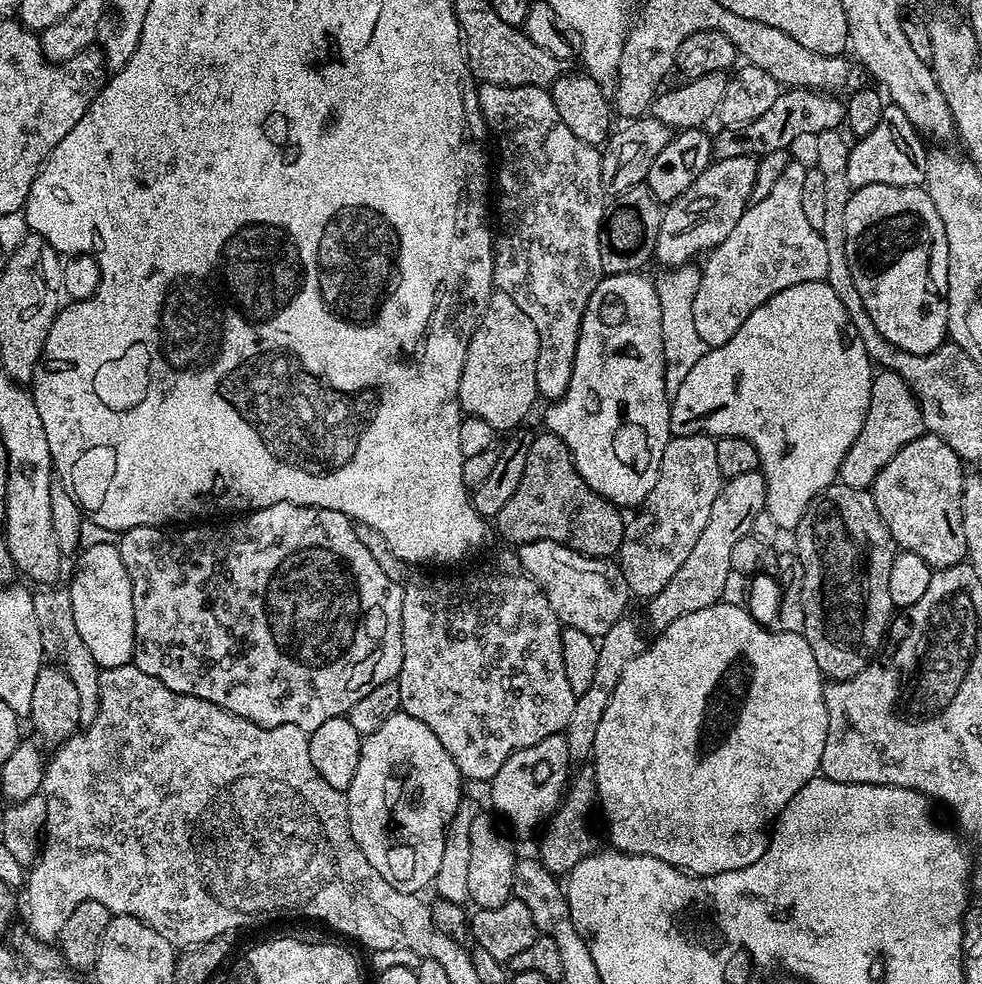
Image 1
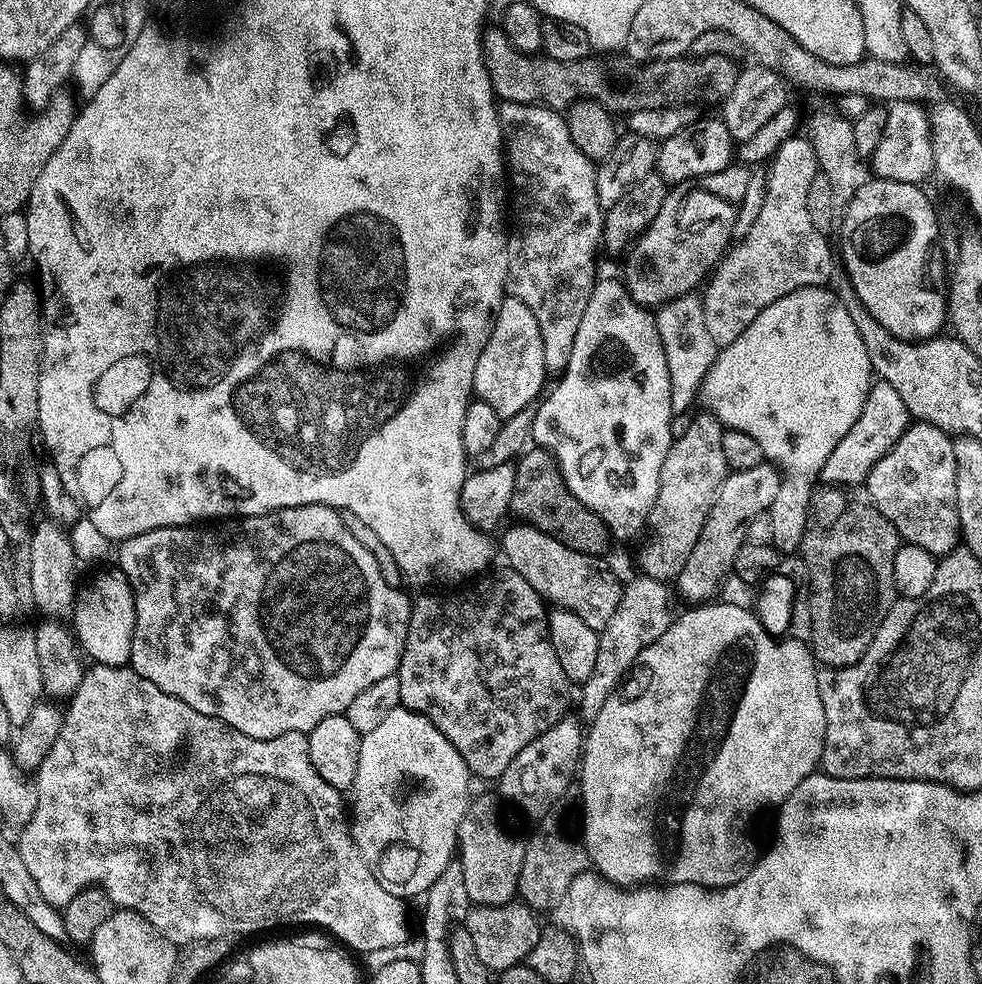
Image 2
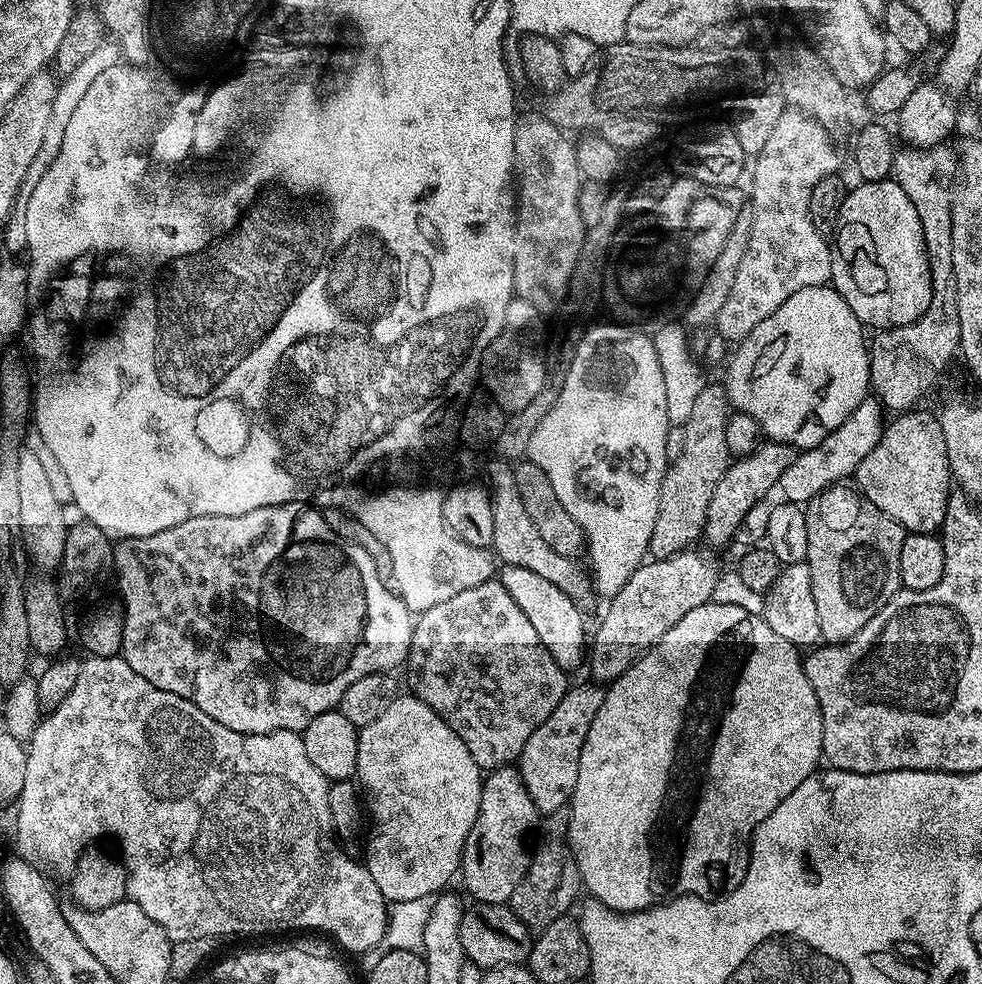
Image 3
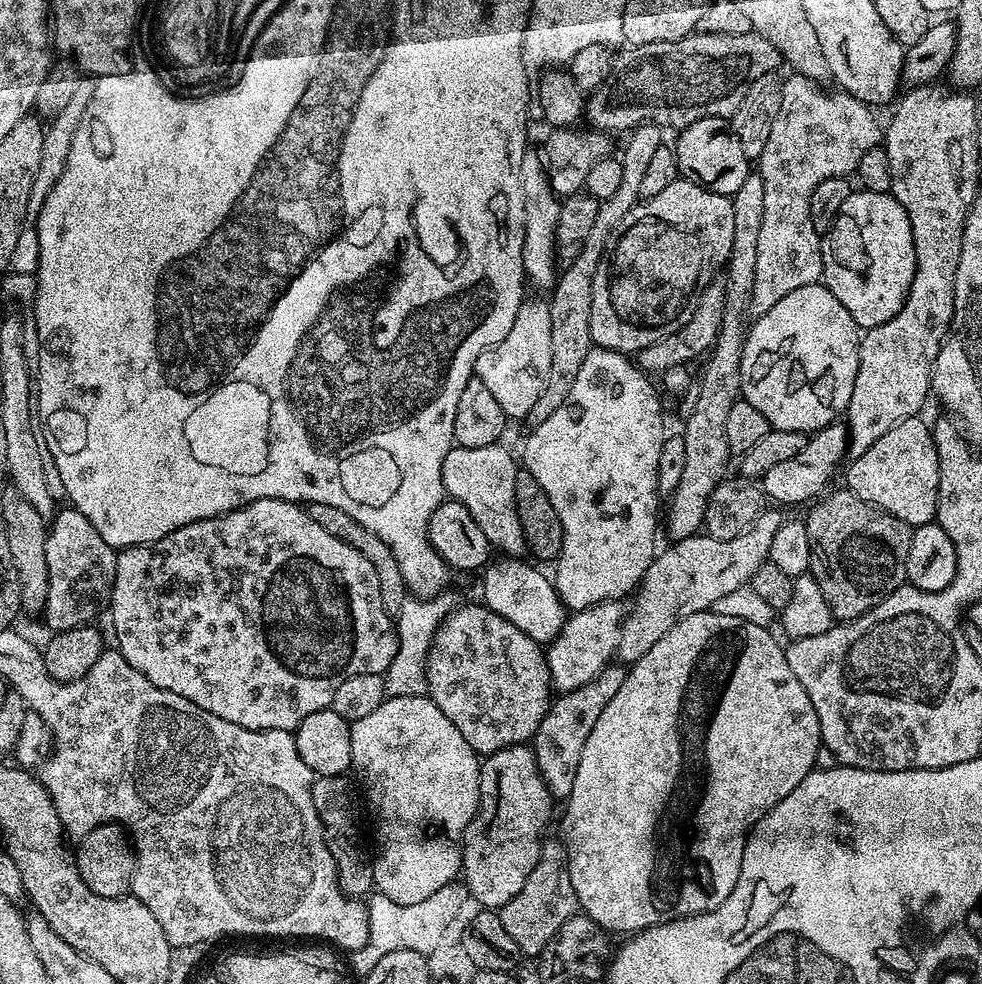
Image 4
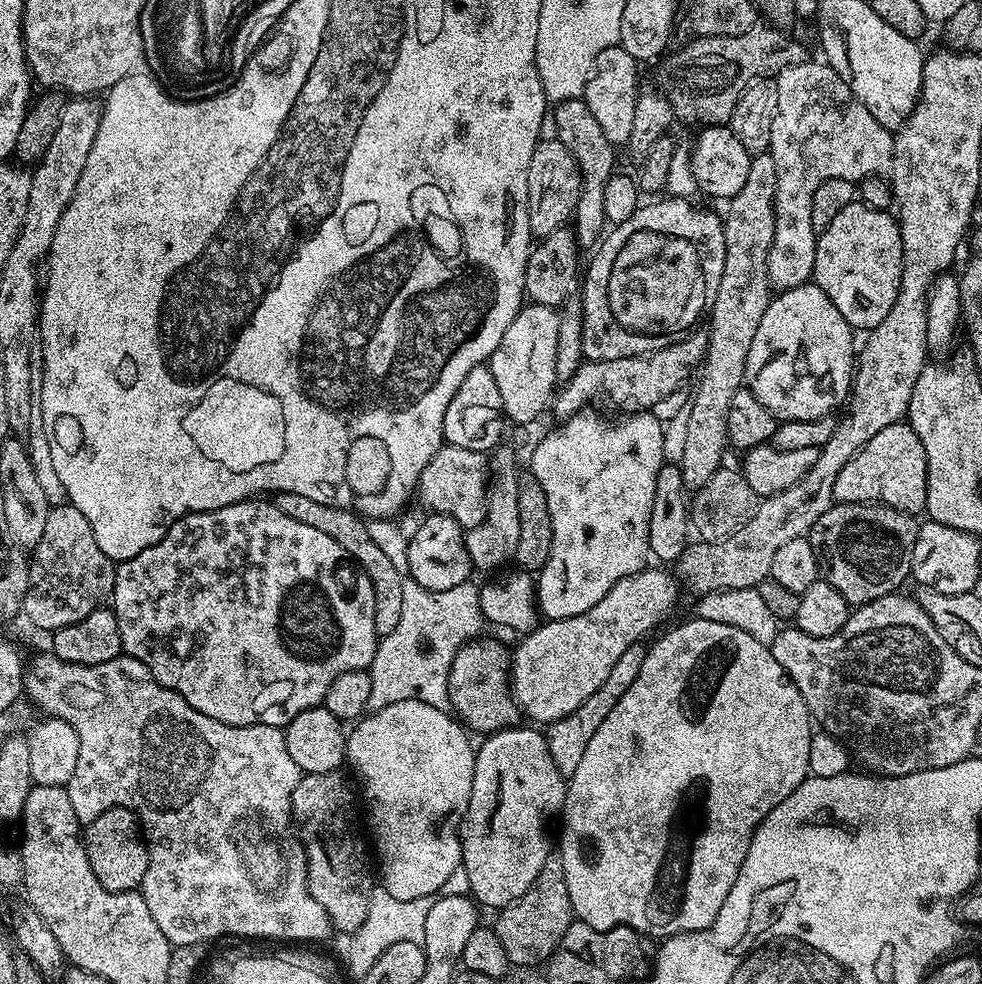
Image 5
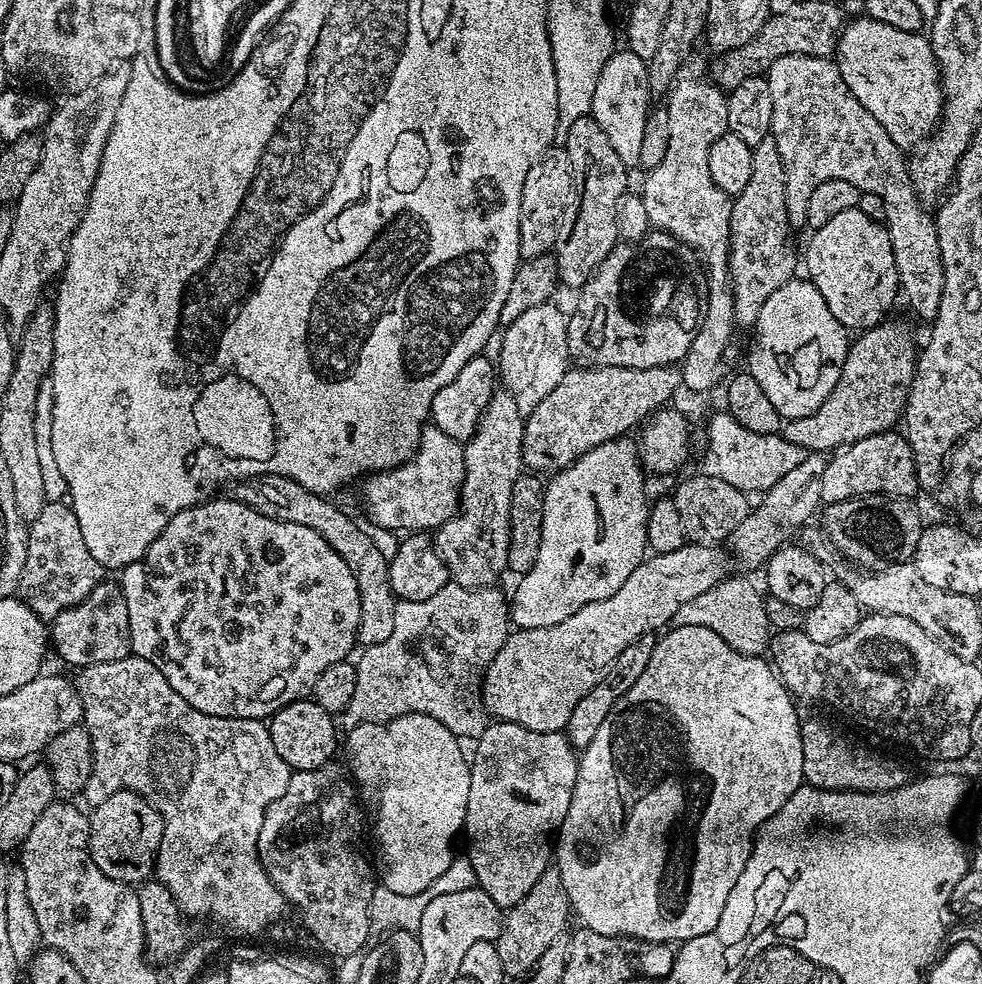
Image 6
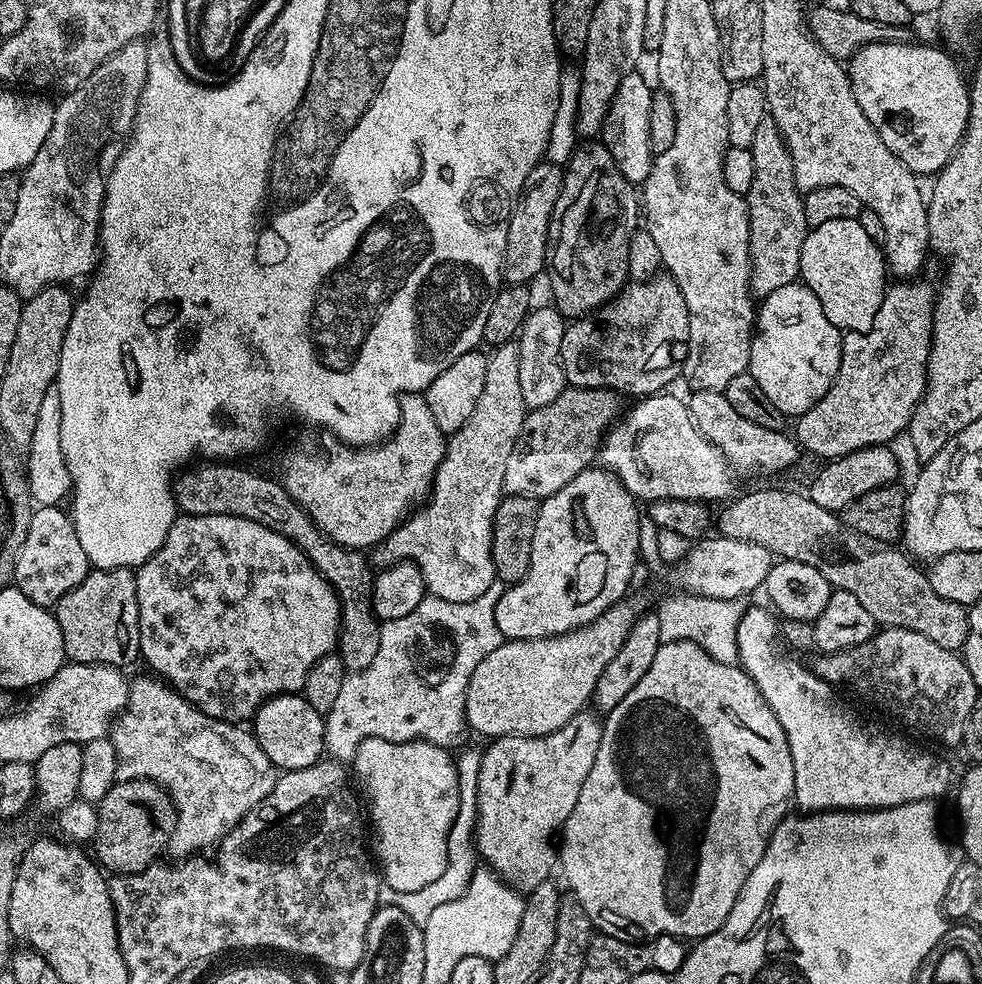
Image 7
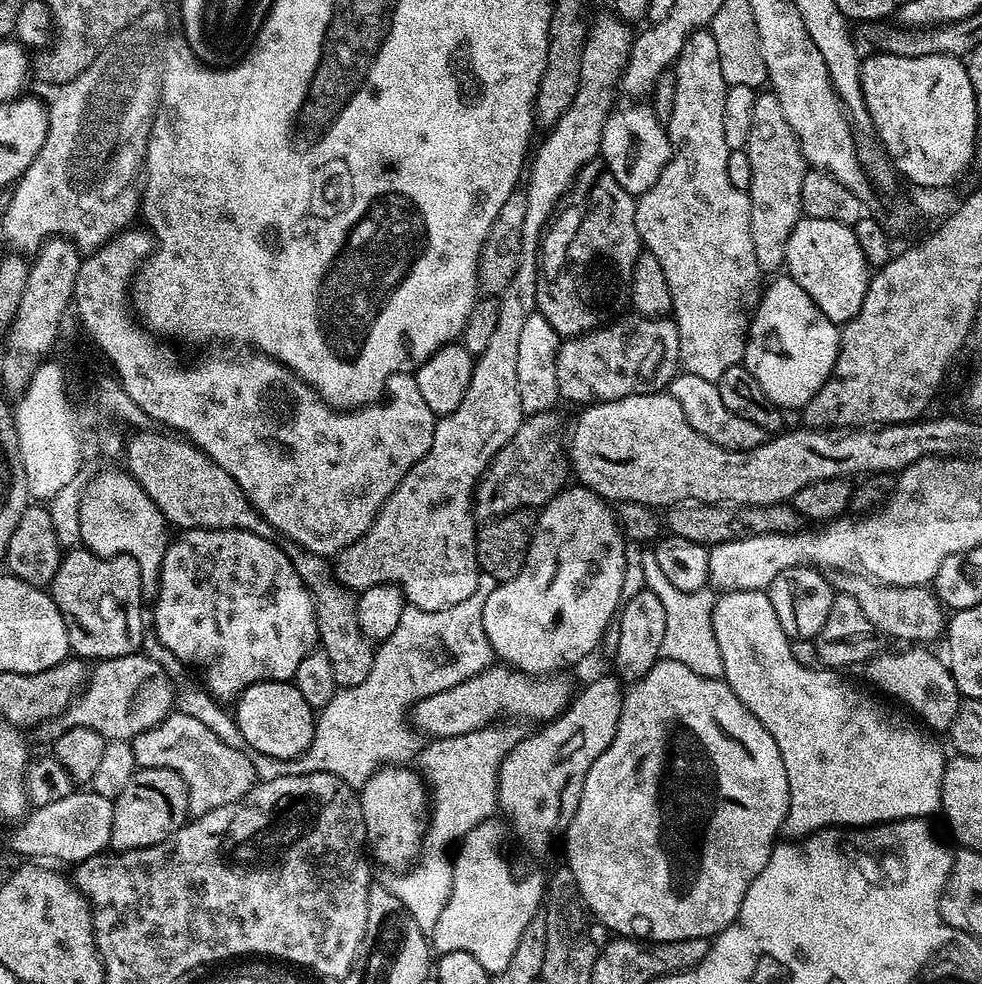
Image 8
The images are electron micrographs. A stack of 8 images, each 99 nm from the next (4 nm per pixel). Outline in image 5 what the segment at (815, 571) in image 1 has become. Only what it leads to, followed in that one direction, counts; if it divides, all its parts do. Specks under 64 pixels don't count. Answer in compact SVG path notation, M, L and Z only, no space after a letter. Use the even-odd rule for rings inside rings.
M837 504L814 522L807 538L814 546L816 561L820 567L820 576L846 598L849 606L869 604L883 596L893 595L896 588L912 575L912 559L914 558L914 538L918 538L920 524L917 517L910 512L894 510L885 504Z

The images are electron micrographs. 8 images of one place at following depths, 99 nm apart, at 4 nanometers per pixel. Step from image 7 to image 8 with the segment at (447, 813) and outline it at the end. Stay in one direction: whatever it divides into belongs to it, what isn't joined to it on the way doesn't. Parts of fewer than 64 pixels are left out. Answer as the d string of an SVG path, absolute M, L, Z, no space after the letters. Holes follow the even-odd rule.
M408 766L380 768L358 792L368 831L367 847L377 865L385 864L391 870L407 869L421 859L424 833L428 831L430 789L419 771L410 769Z

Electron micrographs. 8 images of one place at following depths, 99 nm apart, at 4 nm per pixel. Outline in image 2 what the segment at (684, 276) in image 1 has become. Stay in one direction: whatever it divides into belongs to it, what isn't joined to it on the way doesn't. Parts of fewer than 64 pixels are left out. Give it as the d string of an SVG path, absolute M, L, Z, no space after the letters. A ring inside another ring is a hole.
M697 293L672 299L670 303L661 305L654 315L669 371L671 408L673 413L680 414L697 401L701 383L720 348L706 331L703 299Z

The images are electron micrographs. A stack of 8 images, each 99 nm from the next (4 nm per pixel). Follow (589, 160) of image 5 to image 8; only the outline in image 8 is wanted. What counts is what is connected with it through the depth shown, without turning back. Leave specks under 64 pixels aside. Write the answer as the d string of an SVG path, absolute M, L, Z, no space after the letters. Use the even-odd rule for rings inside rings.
M597 158L591 164L587 164L583 171L580 172L580 175L577 176L576 183L572 185L572 191L567 197L566 203L557 211L550 227L542 237L542 243L538 249L538 268L542 273L542 279L536 286L536 306L538 311L544 315L546 322L550 322L550 326L554 326L557 336L561 338L582 336L585 333L595 332L596 329L605 327L605 325L615 321L623 313L620 311L624 307L626 309L629 307L632 275L641 255L642 245L640 235L636 229L636 200L626 190L622 190L622 186L618 186L618 178L614 178L614 174L610 174L610 170L604 165L603 160Z

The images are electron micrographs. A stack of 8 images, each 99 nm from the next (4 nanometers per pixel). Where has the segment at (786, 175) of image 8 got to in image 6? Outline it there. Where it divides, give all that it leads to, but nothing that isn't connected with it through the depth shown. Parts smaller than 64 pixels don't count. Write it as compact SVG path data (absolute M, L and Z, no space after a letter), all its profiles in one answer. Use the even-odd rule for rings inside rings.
M763 140L758 142L758 146L752 149L752 161L750 162L750 182L746 182L746 187L734 197L732 201L732 213L730 214L730 238L728 239L728 273L732 279L732 297L734 298L734 318L737 325L741 329L751 329L755 325L758 314L765 304L766 298L770 298L770 294L774 294L774 290L778 290L778 286L786 286L786 282L793 279L797 275L796 264L798 268L798 252L792 249L792 240L788 237L790 225L788 222L788 211L786 210L786 174L782 166L782 154L778 154L778 146L771 140Z

